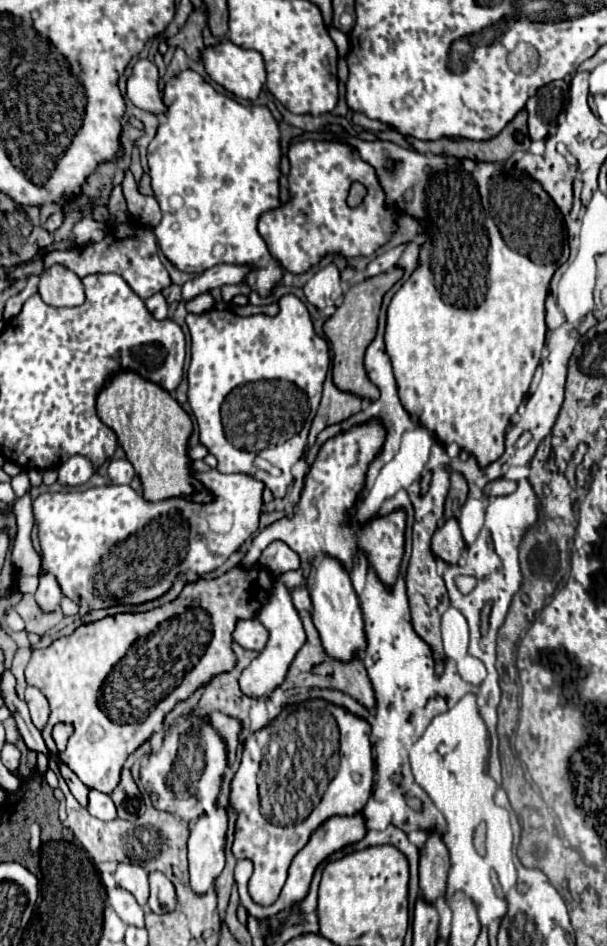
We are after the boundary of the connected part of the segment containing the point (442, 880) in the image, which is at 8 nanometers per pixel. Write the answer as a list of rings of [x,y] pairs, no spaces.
[[[429,831],[425,845],[419,849],[419,881],[421,895],[427,901],[435,901],[445,895],[449,871],[449,851],[437,831]]]

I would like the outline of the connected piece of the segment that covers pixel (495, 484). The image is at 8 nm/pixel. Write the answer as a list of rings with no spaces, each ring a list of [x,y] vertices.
[[[495,479],[491,483],[485,485],[483,493],[489,495],[489,497],[503,497],[503,495],[509,495],[513,493],[513,489],[517,489],[517,483],[515,481],[507,481],[507,479]]]

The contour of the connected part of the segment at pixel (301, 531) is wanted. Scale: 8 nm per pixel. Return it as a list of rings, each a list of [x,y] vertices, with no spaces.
[[[371,421],[365,425],[357,425],[347,433],[341,433],[333,439],[329,439],[309,475],[305,481],[305,487],[301,491],[301,499],[297,503],[297,511],[291,517],[279,519],[267,529],[259,533],[259,537],[253,539],[251,549],[243,555],[239,565],[243,569],[255,567],[259,553],[271,543],[271,541],[285,541],[293,551],[299,553],[301,561],[305,559],[315,559],[321,553],[327,553],[331,557],[337,557],[347,569],[351,569],[353,561],[353,549],[359,549],[367,561],[375,567],[379,579],[385,585],[393,585],[401,557],[403,557],[403,541],[405,541],[405,513],[395,511],[387,517],[367,521],[363,525],[351,525],[351,511],[353,511],[353,501],[357,499],[357,493],[361,491],[361,485],[365,485],[365,473],[369,467],[369,461],[379,453],[381,445],[385,441],[385,429],[381,429],[381,421]]]

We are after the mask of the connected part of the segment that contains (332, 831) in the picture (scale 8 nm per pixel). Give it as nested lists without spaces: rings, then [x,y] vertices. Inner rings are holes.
[[[355,813],[355,815],[349,815],[349,817],[347,817],[347,815],[335,815],[335,817],[329,817],[327,821],[323,821],[323,823],[313,831],[309,843],[295,855],[295,859],[293,859],[293,863],[291,863],[291,867],[289,867],[287,883],[283,885],[279,899],[277,899],[273,905],[269,905],[269,907],[257,905],[257,903],[249,897],[249,893],[247,893],[247,883],[249,883],[251,871],[253,871],[253,865],[251,865],[251,861],[247,861],[247,859],[245,859],[245,861],[239,861],[237,867],[235,867],[235,883],[237,883],[239,895],[241,895],[241,905],[243,905],[249,913],[257,913],[257,915],[273,915],[273,913],[277,913],[277,911],[281,911],[281,909],[287,909],[289,905],[295,905],[295,903],[301,901],[301,897],[305,897],[305,893],[309,891],[309,883],[311,883],[311,877],[313,877],[317,865],[319,865],[325,857],[329,857],[331,853],[335,853],[335,851],[339,851],[339,849],[343,849],[343,847],[347,847],[347,845],[351,845],[351,843],[361,841],[361,837],[365,837],[365,833],[367,833],[367,829],[365,829],[363,813]]]

